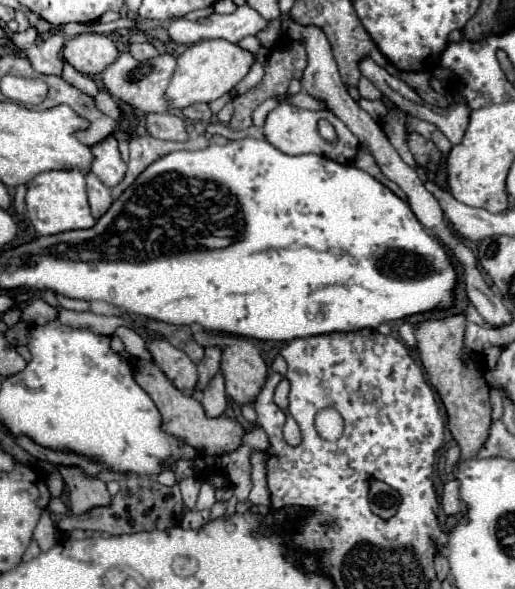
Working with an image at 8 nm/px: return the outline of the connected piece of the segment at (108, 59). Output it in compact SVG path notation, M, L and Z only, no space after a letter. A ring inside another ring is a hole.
M79 34L65 42L63 46L63 58L81 74L95 76L105 70L105 66L113 64L113 60L119 56L115 44L105 34Z

